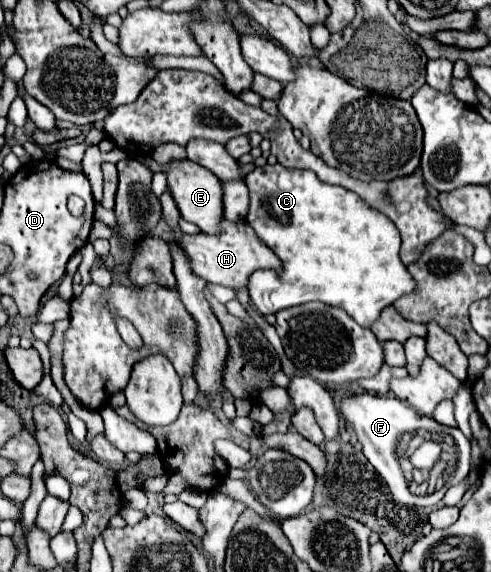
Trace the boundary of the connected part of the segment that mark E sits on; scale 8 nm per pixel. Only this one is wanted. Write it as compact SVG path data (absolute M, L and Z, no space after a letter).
M149 159L147 165L153 171L161 171L161 169L167 171L167 187L169 187L173 199L177 201L177 207L179 207L183 219L195 223L203 233L209 233L209 235L217 235L221 231L223 187L221 187L221 181L215 175L211 175L211 171L207 171L205 167L199 167L197 163L191 163L189 159L185 159L185 161L169 161L165 167L155 165Z

